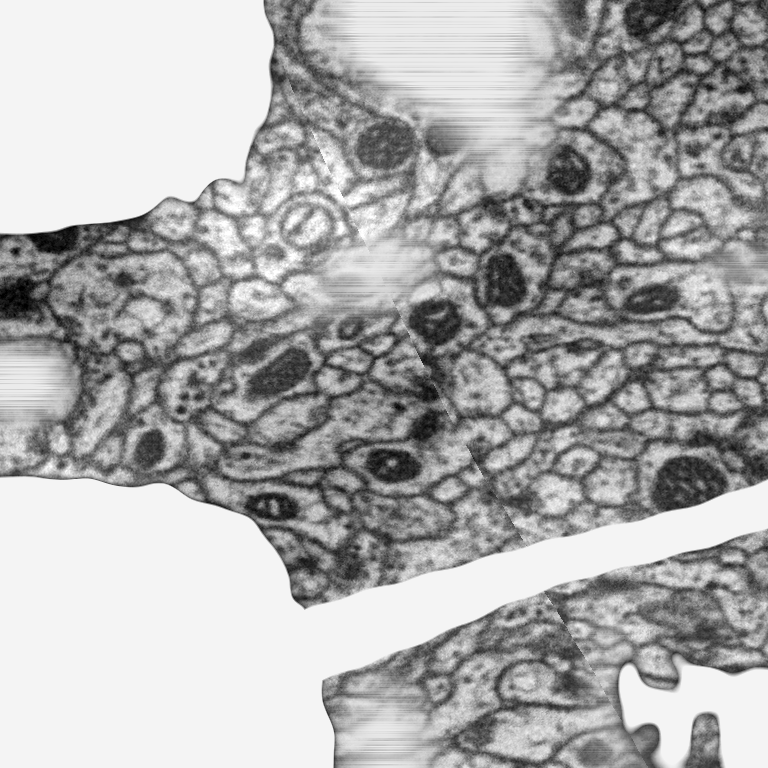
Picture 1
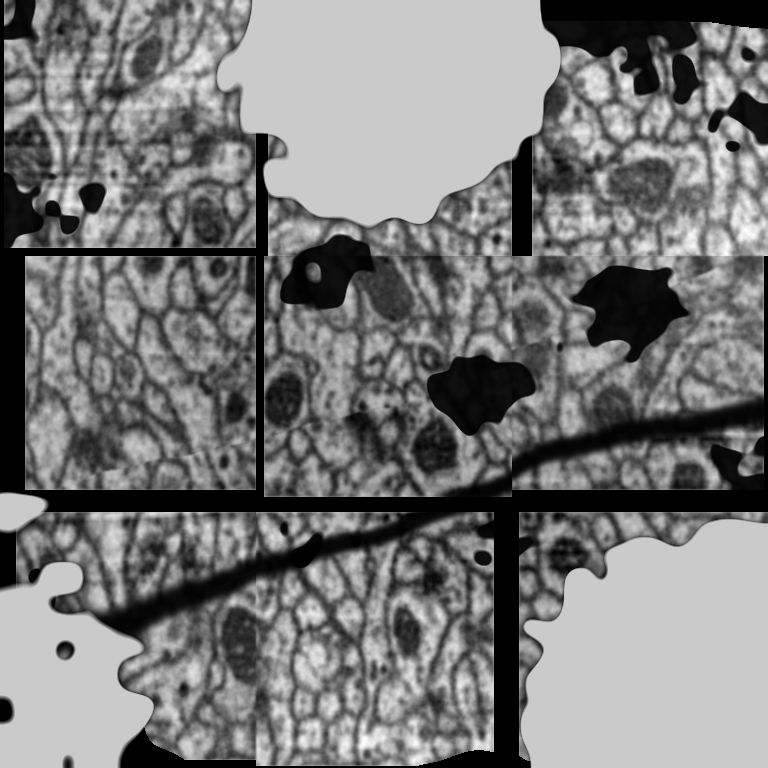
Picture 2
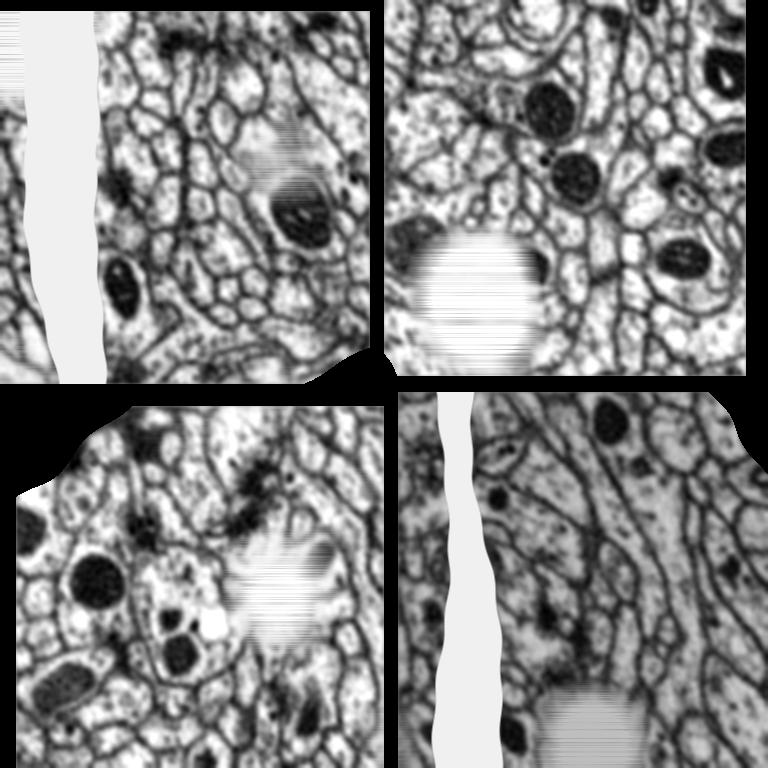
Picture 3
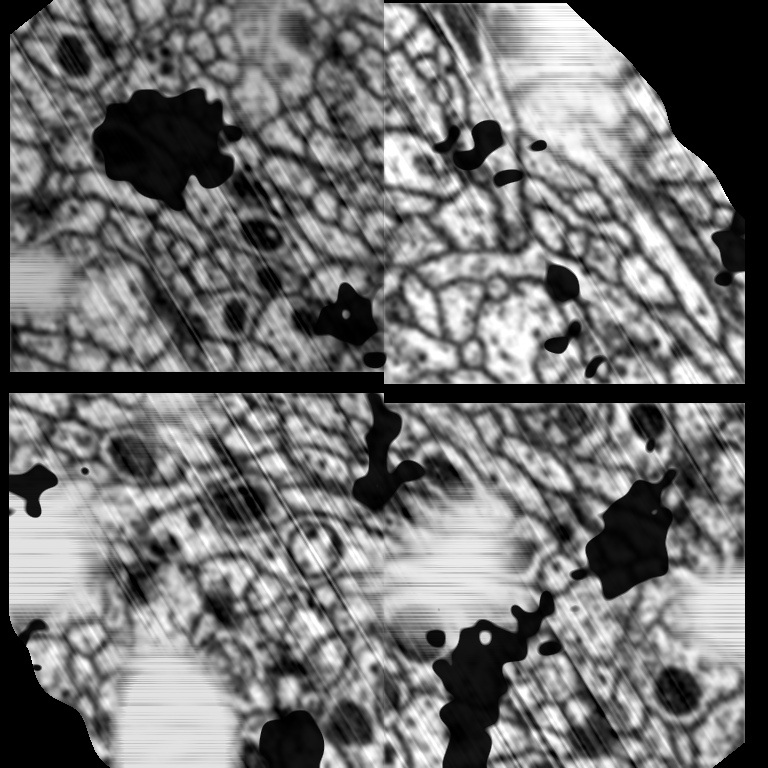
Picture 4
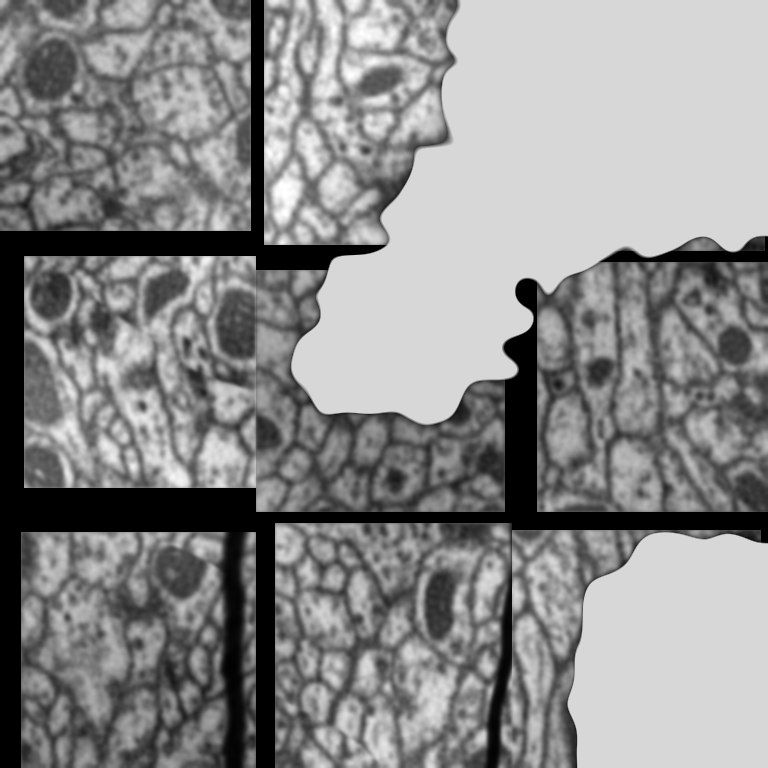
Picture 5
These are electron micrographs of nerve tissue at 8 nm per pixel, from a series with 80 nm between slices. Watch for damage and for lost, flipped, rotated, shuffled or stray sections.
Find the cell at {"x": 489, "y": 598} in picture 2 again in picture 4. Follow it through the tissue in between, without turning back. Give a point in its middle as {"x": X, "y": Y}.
{"x": 209, "y": 276}

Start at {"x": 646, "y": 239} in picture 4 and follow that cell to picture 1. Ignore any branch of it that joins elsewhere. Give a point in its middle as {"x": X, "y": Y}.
{"x": 533, "y": 734}

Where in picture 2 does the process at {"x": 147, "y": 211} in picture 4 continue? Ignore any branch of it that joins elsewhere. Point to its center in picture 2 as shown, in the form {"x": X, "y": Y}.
{"x": 464, "y": 687}

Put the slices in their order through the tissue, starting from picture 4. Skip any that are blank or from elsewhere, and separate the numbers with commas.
4, 5, 3, 1, 2

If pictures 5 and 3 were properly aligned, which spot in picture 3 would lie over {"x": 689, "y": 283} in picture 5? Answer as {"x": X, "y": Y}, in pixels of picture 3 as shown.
{"x": 563, "y": 541}

